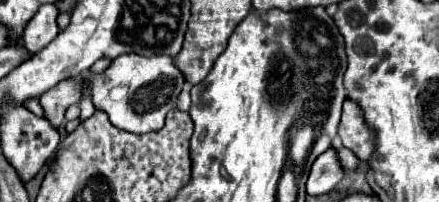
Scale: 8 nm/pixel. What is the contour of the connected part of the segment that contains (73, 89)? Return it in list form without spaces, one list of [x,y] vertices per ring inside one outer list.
[[[68,78],[58,82],[54,88],[46,90],[38,100],[44,110],[44,118],[54,126],[60,128],[64,124],[64,112],[68,106],[78,104],[82,98],[84,84],[78,78]]]

